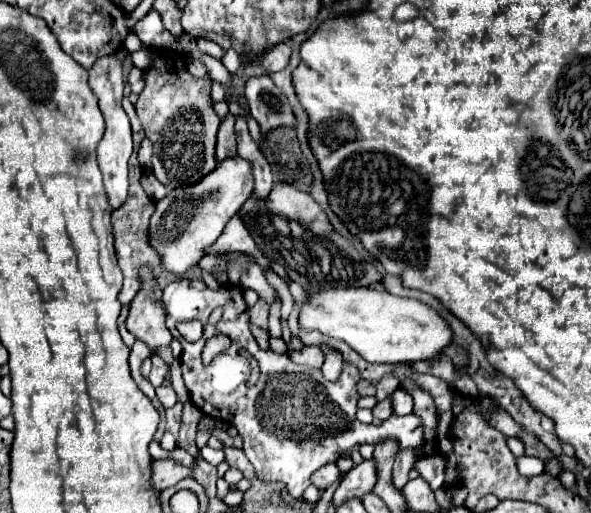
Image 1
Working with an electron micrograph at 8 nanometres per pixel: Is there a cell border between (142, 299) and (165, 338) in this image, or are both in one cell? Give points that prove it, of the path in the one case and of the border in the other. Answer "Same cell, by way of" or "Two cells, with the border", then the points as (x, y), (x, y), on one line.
Same cell, by way of (153, 319)

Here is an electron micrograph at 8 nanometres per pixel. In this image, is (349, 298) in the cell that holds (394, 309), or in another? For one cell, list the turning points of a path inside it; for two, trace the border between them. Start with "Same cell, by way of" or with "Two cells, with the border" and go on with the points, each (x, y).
Same cell, by way of (371, 313)

